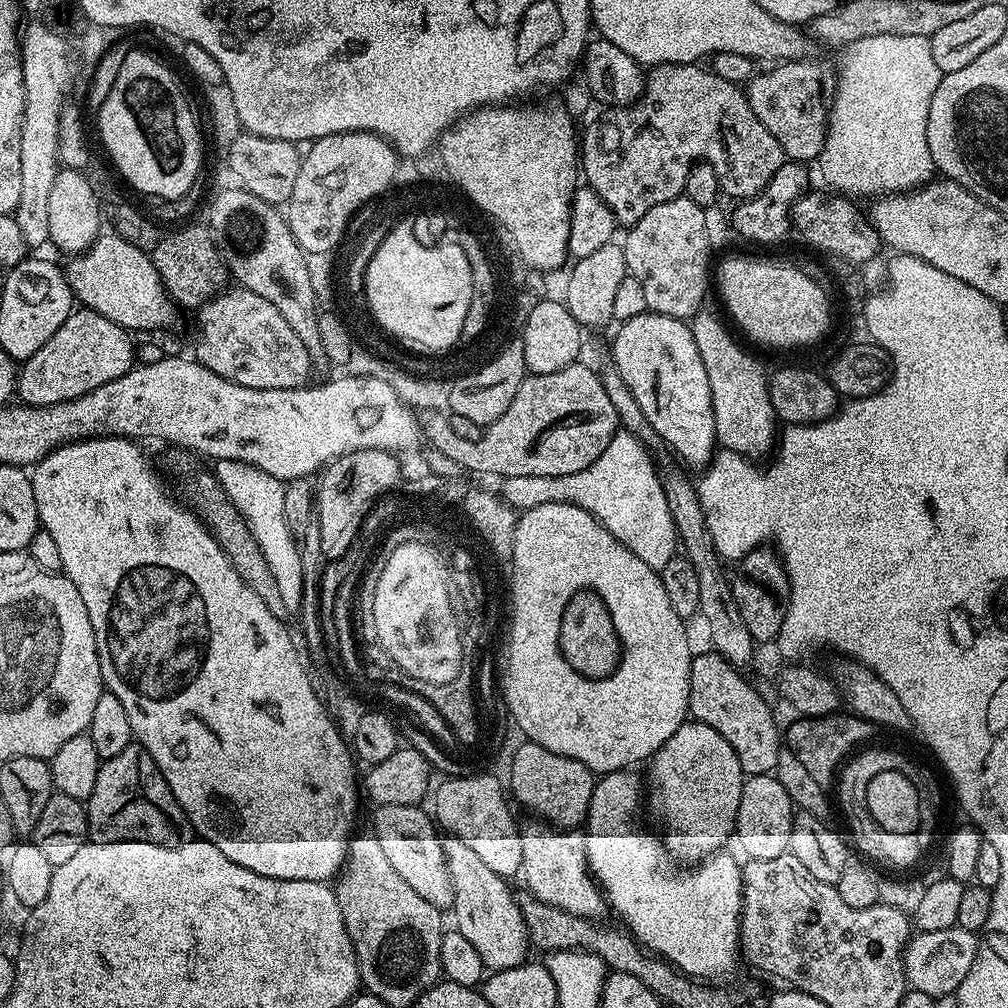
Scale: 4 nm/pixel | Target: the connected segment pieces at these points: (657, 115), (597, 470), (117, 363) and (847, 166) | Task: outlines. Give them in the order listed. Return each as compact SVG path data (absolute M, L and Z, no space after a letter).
M657 64L647 69L644 89L639 99L629 107L609 107L597 124L583 129L578 144L578 164L587 187L599 194L614 214L617 225L631 226L662 202L681 195L692 165L704 161L714 168L724 196L747 198L756 196L786 163L778 138L758 122L758 114L750 108L747 91L734 82L726 82L716 72L695 64Z
M618 430L614 438L610 438L610 446L586 466L586 470L578 470L578 474L566 474L565 476L506 476L499 481L499 495L509 507L525 512L534 506L546 506L550 503L576 504L582 510L586 510L599 522L626 550L630 550L635 556L640 556L642 562L646 562L657 571L670 562L674 555L672 540L677 539L676 527L670 514L670 506L666 502L666 494L662 490L660 473L656 470L656 462L652 458L652 453L644 447L638 437L629 432Z
M74 310L54 330L50 342L19 365L15 395L21 396L27 407L41 408L90 394L133 368L131 339L128 329L110 322L110 318L91 310Z
M878 34L855 40L843 52L844 65L838 68L834 103L828 113L828 133L818 157L820 172L829 184L825 185L840 194L846 188L894 188L903 194L928 183L936 172L926 142L930 98L942 75L930 54L929 37Z

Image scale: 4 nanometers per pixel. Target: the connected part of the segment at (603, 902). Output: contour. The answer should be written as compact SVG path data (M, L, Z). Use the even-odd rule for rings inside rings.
M532 822L521 829L522 838L522 866L519 870L520 879L522 878L529 895L535 897L550 906L560 908L576 917L586 918L587 920L602 920L605 914L609 913L607 900L604 893L597 884L592 872L588 869L588 855L586 854L585 838L578 830L557 830L551 825L543 822Z

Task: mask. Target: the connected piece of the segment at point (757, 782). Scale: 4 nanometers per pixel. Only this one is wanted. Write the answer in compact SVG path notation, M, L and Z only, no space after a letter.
M775 775L750 776L742 786L742 802L738 806L735 839L740 839L748 860L778 858L789 851L792 843L792 817L794 805L782 783Z

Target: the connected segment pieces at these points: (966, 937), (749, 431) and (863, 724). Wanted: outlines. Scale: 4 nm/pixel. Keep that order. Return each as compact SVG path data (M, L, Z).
M958 926L946 930L919 931L909 939L904 952L904 972L909 987L913 991L930 994L933 999L953 995L969 973L979 945L977 933Z
M708 311L697 312L690 327L694 346L702 354L702 366L706 366L706 378L710 378L717 445L725 452L737 452L749 458L767 457L778 440L776 411L768 393L769 373L764 373L763 366L728 333L727 326Z
M855 714L840 716L800 716L786 728L786 747L793 752L807 772L825 790L837 783L838 773L846 760L857 750L863 749L874 732L874 725L869 720Z

